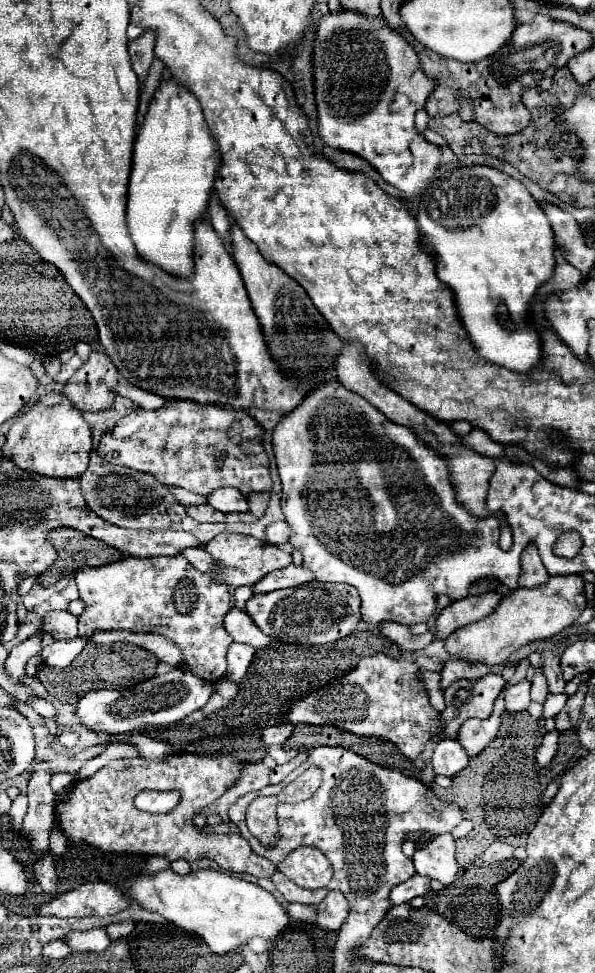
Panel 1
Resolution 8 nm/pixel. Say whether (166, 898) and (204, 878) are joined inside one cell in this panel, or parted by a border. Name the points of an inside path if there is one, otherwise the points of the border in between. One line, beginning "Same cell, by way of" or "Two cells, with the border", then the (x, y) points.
Same cell, by way of (185, 887), (198, 883)

